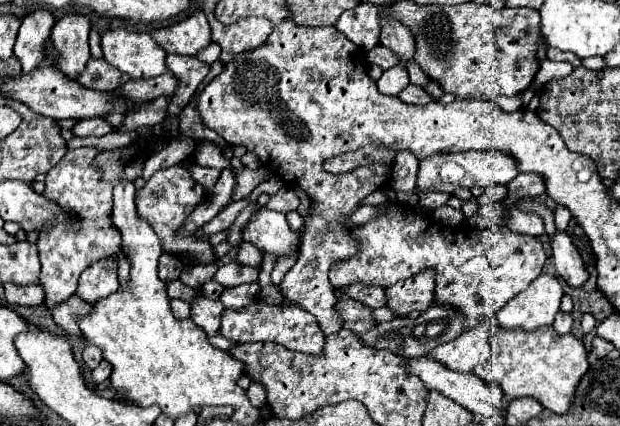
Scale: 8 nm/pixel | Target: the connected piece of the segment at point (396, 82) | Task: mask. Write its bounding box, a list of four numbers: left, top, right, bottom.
[377,63,409,95]

